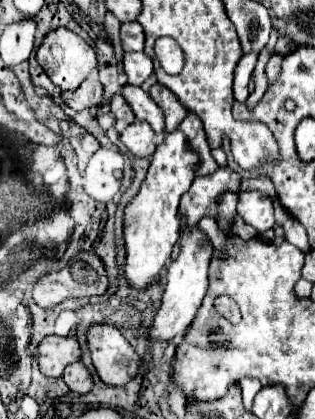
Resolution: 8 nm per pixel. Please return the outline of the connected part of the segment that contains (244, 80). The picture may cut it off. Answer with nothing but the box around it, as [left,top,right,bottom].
[234,52,258,100]

